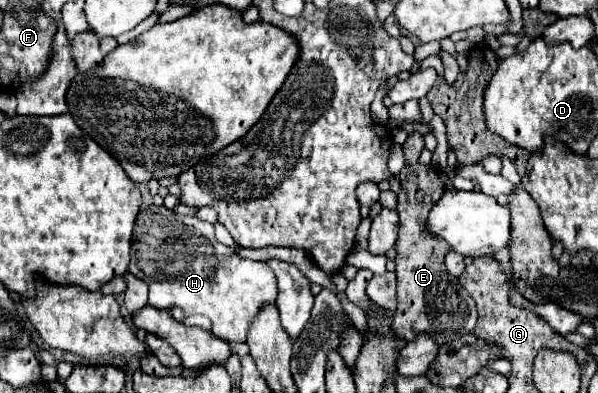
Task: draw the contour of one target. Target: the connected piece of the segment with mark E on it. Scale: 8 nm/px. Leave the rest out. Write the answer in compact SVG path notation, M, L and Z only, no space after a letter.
M410 134L406 144L404 144L404 158L406 158L406 166L402 168L400 182L402 182L402 190L398 194L398 214L400 214L400 234L398 234L398 242L396 242L396 276L398 276L398 308L392 314L392 332L410 342L414 340L418 334L428 334L430 338L434 338L436 344L446 344L448 340L456 340L456 336L464 336L470 334L476 326L476 304L474 300L468 296L468 292L462 288L462 284L458 282L458 278L448 276L448 270L444 268L444 256L450 252L448 244L444 244L444 240L432 240L432 236L424 236L424 220L432 208L432 204L436 204L436 200L442 194L442 184L440 184L440 176L432 166L420 166L418 156L424 148L424 140L422 134Z

